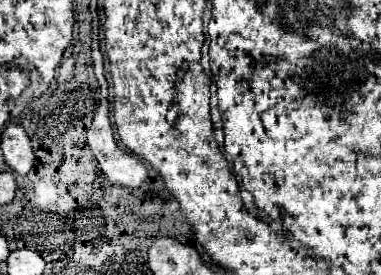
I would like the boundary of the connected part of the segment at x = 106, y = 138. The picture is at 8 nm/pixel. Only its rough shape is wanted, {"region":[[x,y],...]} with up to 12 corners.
{"region":[[108,114],[88,128],[100,170],[110,182],[144,184],[148,168],[118,148]]}

